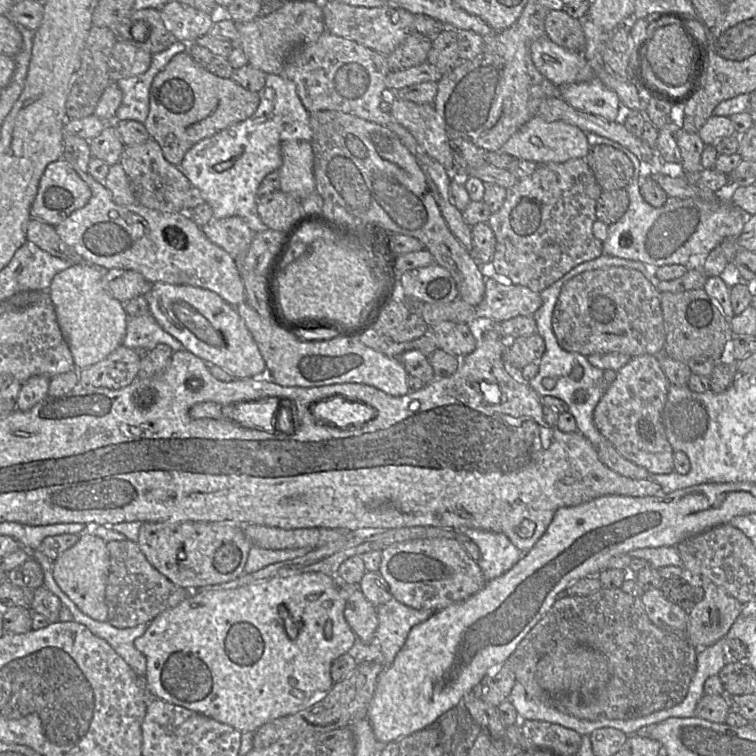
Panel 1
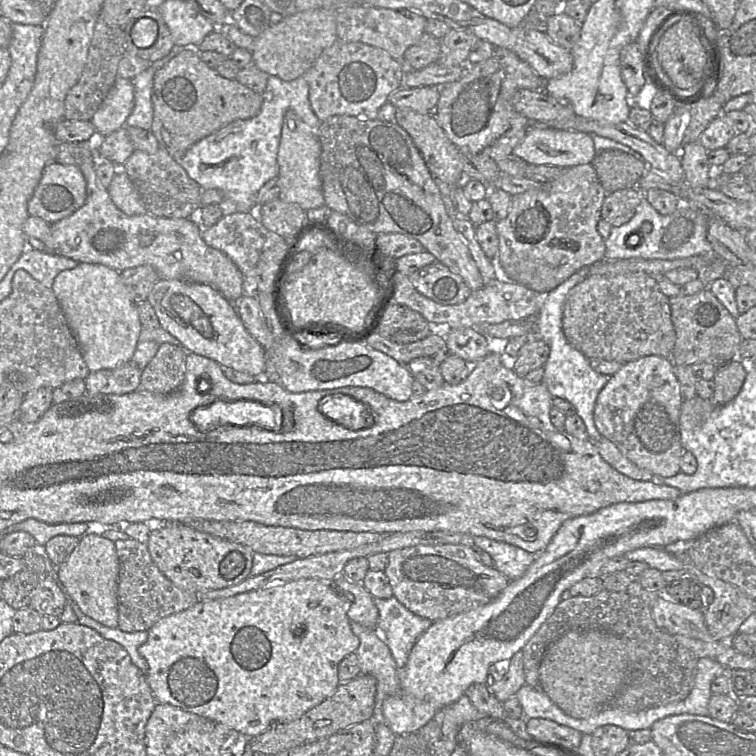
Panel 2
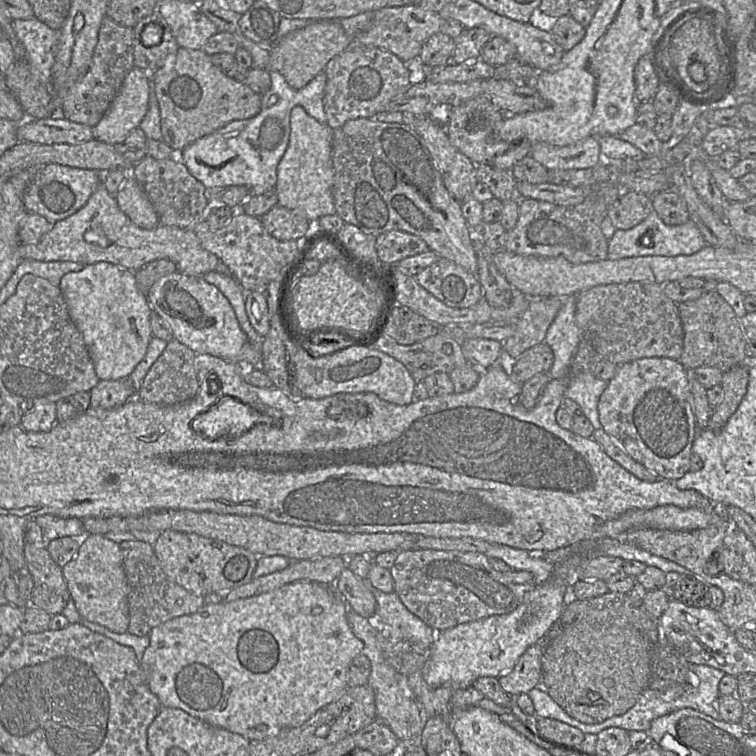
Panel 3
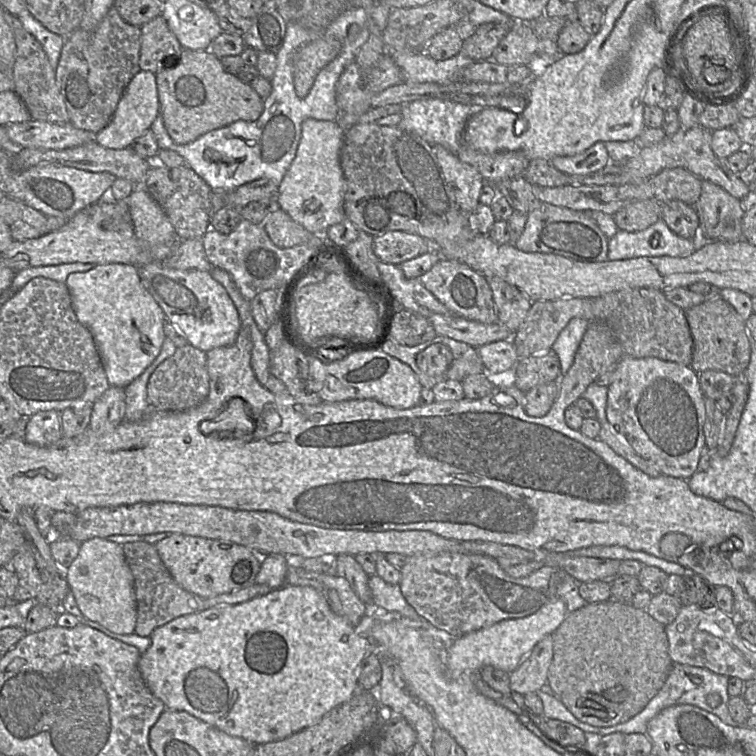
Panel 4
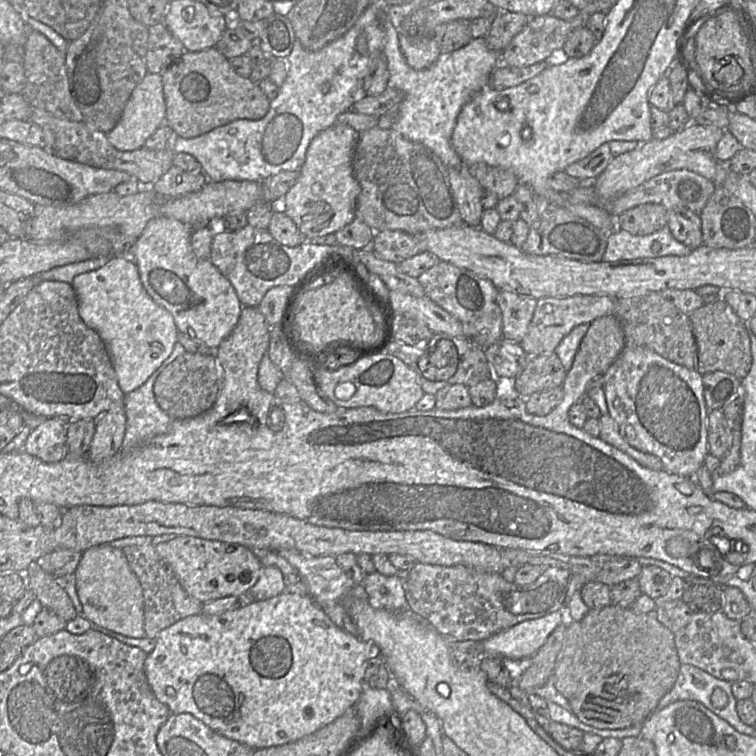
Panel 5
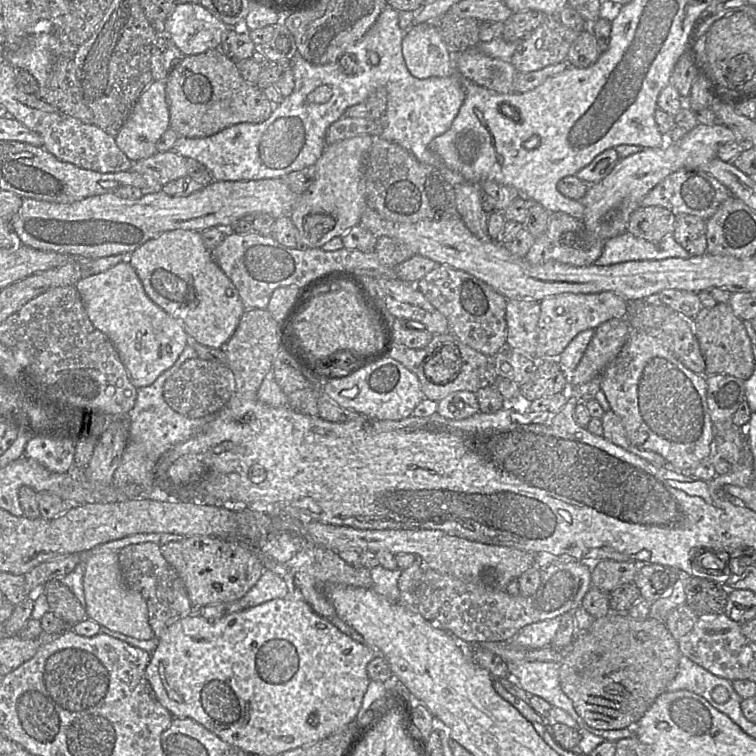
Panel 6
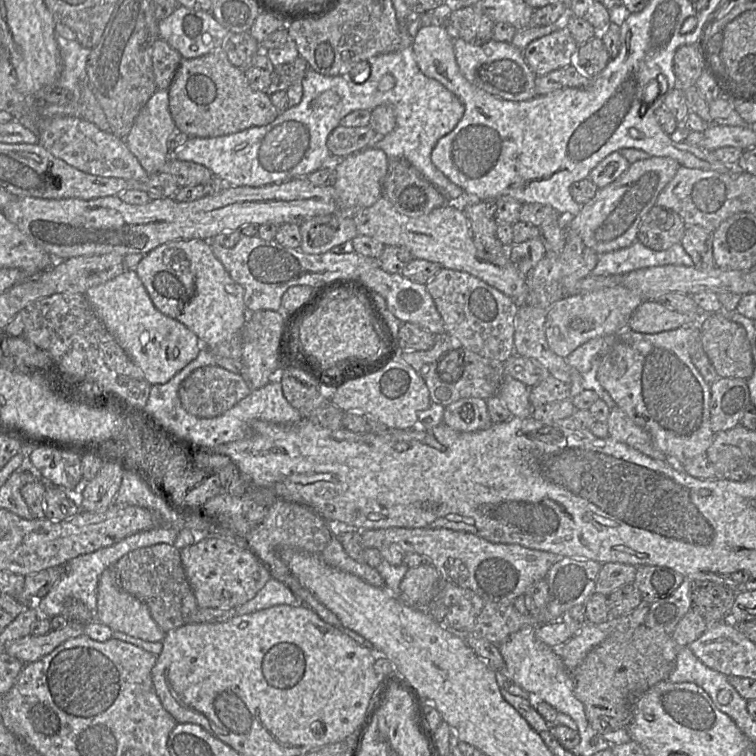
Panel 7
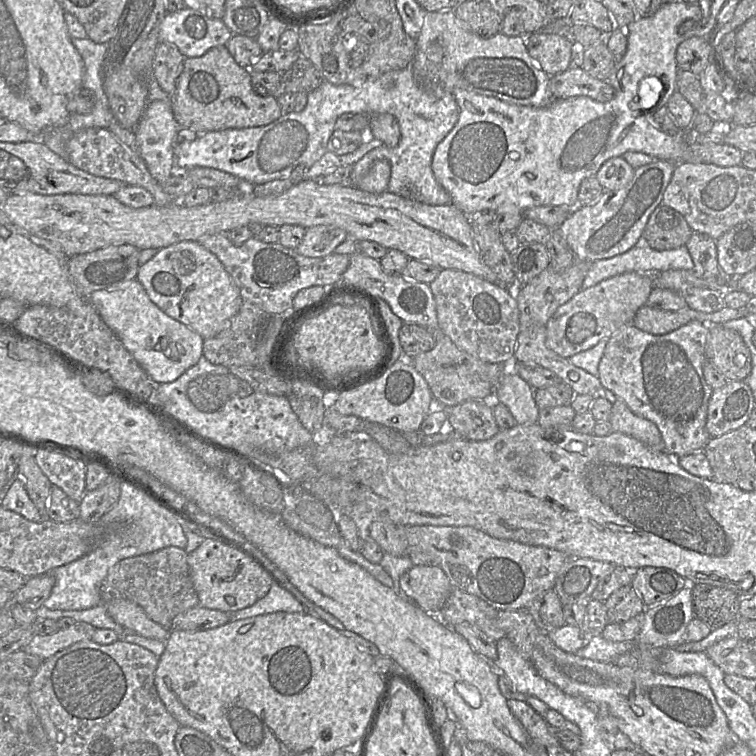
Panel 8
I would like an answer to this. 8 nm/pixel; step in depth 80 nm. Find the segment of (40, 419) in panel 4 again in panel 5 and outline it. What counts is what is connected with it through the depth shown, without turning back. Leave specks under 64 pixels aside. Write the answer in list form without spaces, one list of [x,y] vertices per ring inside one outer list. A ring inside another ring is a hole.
[[[44,418],[28,436],[23,450],[47,463],[56,463],[69,455],[67,425],[71,420]]]

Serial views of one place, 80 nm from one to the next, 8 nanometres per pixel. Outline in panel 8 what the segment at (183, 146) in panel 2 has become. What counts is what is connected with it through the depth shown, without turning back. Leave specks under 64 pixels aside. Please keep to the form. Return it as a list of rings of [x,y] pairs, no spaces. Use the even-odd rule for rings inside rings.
[[[225,45],[213,47],[200,57],[185,58],[176,90],[170,97],[170,105],[179,127],[191,129],[198,134],[266,126],[283,115],[274,96],[260,96],[253,90],[251,71],[239,66]]]

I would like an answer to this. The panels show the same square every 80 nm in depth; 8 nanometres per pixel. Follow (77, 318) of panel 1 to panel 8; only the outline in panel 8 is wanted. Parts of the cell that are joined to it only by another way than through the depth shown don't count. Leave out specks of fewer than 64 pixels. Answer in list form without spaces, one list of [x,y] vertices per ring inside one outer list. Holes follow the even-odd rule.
[[[137,279],[123,283],[118,288],[94,291],[88,299],[105,324],[157,383],[175,381],[203,355],[204,338],[155,305]]]

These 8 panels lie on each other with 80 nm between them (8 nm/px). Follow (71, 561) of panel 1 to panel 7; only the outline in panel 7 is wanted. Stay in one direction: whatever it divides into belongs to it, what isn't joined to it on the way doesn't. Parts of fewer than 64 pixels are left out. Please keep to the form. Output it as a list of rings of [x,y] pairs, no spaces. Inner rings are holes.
[[[113,566],[104,570],[98,582],[95,620],[113,631],[122,632],[148,642],[162,642],[165,632],[152,619],[146,604],[133,595],[121,590],[114,581]]]

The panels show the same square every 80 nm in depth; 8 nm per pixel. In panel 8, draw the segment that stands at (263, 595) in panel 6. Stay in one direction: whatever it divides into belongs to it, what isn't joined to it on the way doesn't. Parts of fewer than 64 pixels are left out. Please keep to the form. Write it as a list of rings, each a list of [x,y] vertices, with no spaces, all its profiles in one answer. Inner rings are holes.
[[[274,582],[268,593],[253,605],[229,613],[229,621],[237,621],[274,612],[304,613],[306,607],[278,582]]]

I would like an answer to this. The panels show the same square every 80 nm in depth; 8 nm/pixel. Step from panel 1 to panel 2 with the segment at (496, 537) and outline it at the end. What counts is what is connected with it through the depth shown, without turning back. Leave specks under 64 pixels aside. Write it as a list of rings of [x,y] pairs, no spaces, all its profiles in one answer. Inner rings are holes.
[[[483,536],[472,537],[474,547],[488,553],[493,559],[493,568],[503,573],[509,580],[521,577],[535,560],[536,555],[520,547]]]

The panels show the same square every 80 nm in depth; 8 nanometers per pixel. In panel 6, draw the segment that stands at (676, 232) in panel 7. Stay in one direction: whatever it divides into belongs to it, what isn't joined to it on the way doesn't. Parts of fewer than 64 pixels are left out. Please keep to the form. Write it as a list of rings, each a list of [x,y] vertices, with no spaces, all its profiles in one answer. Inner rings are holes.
[[[640,206],[630,216],[627,230],[635,237],[658,242],[667,234],[673,234],[676,215],[661,206]]]

